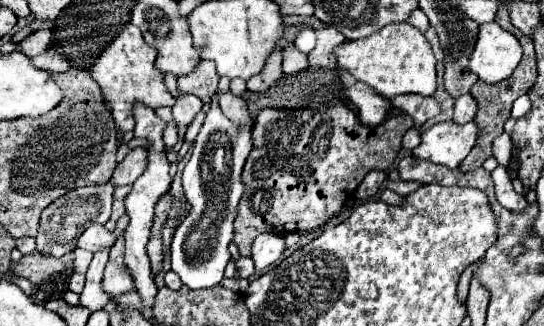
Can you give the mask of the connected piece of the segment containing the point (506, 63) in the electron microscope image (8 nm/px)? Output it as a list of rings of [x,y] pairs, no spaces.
[[[483,23],[469,71],[485,83],[507,79],[521,61],[521,45],[517,37],[499,27],[499,23]]]

